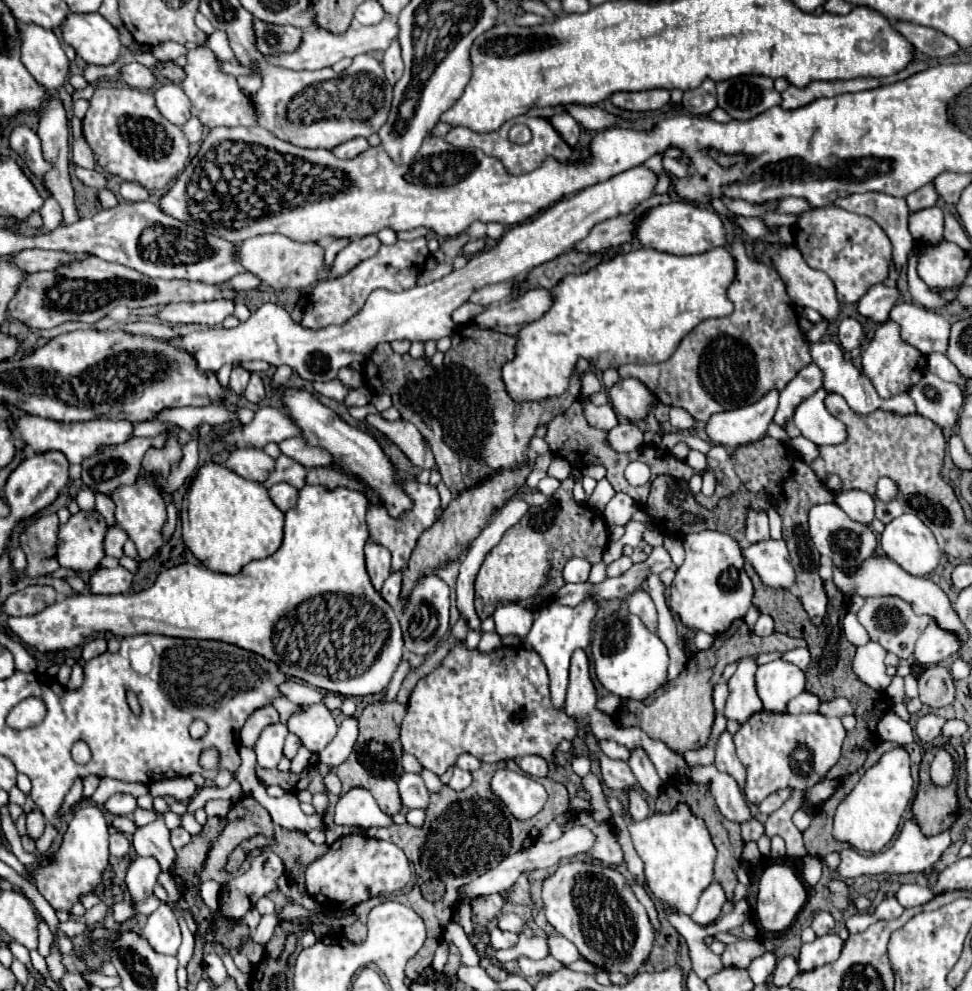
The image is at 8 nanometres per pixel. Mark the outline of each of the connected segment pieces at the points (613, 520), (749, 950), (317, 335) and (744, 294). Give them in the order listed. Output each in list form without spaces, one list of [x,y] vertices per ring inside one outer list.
[[[617,493],[605,507],[603,517],[607,521],[607,525],[615,527],[615,525],[627,525],[627,521],[631,519],[633,511],[637,509],[637,503],[625,495],[625,493]]]
[[[745,939],[745,941],[739,941],[739,943],[727,945],[725,953],[721,955],[721,961],[723,961],[725,967],[743,967],[743,969],[747,969],[749,963],[755,957],[761,957],[763,953],[765,953],[763,943],[759,943],[755,939]]]
[[[637,165],[607,181],[585,187],[569,199],[561,199],[553,207],[547,207],[537,219],[527,219],[519,225],[513,225],[493,249],[473,255],[463,269],[455,269],[429,285],[415,285],[399,293],[383,289],[373,291],[363,311],[355,315],[355,319],[349,319],[343,327],[307,331],[305,327],[293,323],[293,319],[283,307],[275,303],[265,303],[235,329],[195,329],[187,335],[175,337],[173,345],[181,351],[191,353],[197,361],[197,367],[205,373],[217,373],[225,363],[235,365],[241,361],[263,359],[275,367],[289,365],[307,381],[331,381],[337,377],[337,371],[341,367],[347,367],[353,361],[361,363],[363,359],[367,359],[367,355],[371,355],[371,351],[379,343],[391,343],[395,339],[425,343],[429,339],[441,339],[445,335],[451,335],[455,331],[455,323],[449,319],[457,307],[467,303],[473,291],[491,283],[513,281],[539,267],[541,263],[547,263],[563,255],[569,247],[587,237],[593,225],[635,211],[643,201],[647,201],[655,193],[657,181],[659,179],[655,171],[651,171],[645,165]]]
[[[737,229],[737,237],[731,239],[731,253],[737,261],[737,277],[729,287],[729,299],[735,305],[735,311],[729,317],[721,319],[705,319],[699,323],[689,335],[685,335],[677,347],[677,351],[663,363],[653,365],[621,365],[621,377],[635,377],[649,387],[649,391],[665,405],[687,409],[695,421],[707,423],[713,413],[739,409],[743,405],[757,403],[771,389],[783,391],[783,387],[809,363],[813,363],[809,353],[809,341],[805,333],[799,329],[799,319],[791,297],[785,291],[785,283],[779,279],[777,271],[765,263],[753,261],[741,243],[741,229]]]

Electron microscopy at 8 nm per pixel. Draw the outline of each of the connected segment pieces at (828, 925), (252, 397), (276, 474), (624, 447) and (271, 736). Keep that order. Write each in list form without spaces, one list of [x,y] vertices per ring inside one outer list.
[[[819,911],[819,913],[813,917],[811,927],[813,927],[813,931],[815,931],[817,937],[823,937],[823,935],[827,935],[827,933],[833,931],[835,919],[833,919],[831,913],[827,913],[827,911]]]
[[[251,373],[251,381],[249,381],[247,389],[245,389],[245,399],[249,403],[255,403],[255,405],[265,399],[265,385],[263,385],[263,381],[261,381],[261,377],[257,373]]]
[[[279,455],[275,459],[275,469],[269,473],[263,487],[269,489],[271,485],[275,485],[279,481],[285,481],[285,483],[291,483],[291,485],[295,485],[299,489],[299,487],[305,485],[305,475],[307,475],[307,469],[303,465],[295,463],[287,455]]]
[[[621,421],[617,427],[609,431],[609,439],[611,439],[611,447],[615,447],[615,451],[619,453],[635,451],[645,443],[645,435],[641,427],[633,421]]]
[[[273,723],[265,727],[255,743],[255,753],[257,753],[257,763],[265,769],[273,769],[279,765],[283,757],[283,743],[287,737],[287,725],[285,723]]]

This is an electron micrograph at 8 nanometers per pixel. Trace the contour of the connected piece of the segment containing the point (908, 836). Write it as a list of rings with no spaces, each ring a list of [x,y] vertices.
[[[909,817],[897,839],[885,849],[885,851],[879,851],[879,853],[859,853],[857,849],[849,847],[849,849],[843,849],[841,851],[841,865],[839,865],[839,875],[843,879],[853,879],[853,877],[859,877],[859,875],[879,875],[879,873],[893,873],[893,875],[899,875],[899,873],[923,873],[927,869],[931,869],[931,865],[939,859],[939,855],[951,845],[951,837],[949,833],[939,833],[939,835],[933,835],[933,837],[927,837],[923,835],[919,823],[915,821],[915,817]]]

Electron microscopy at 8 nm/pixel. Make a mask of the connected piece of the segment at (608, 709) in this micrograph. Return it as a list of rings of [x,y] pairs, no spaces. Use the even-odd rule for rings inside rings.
[[[607,695],[607,697],[603,697],[603,699],[599,699],[599,703],[597,703],[597,707],[603,711],[603,713],[607,713],[607,715],[615,715],[617,713],[617,709],[621,707],[621,703],[623,703],[625,699],[623,697],[617,697],[617,695]]]

